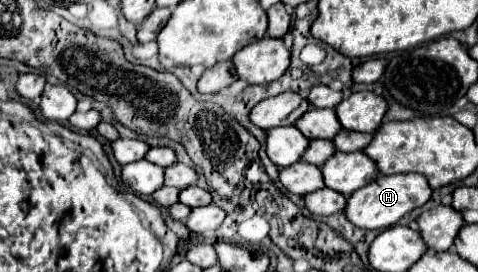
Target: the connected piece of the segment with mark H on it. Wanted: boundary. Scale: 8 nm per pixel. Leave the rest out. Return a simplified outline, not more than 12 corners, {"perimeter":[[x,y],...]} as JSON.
{"perimeter":[[420,173],[378,175],[348,197],[346,217],[388,229],[422,207],[432,187]]}

